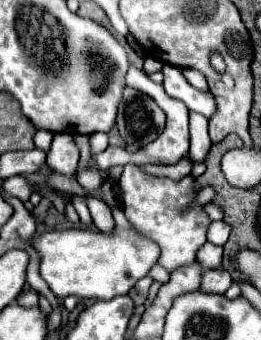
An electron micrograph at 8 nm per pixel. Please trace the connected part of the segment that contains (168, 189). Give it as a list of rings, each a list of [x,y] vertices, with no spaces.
[[[126,165],[118,179],[118,185],[122,189],[122,211],[126,219],[140,235],[146,235],[160,247],[158,265],[162,265],[166,271],[174,271],[178,267],[194,263],[196,251],[206,243],[206,225],[210,225],[210,219],[202,207],[188,209],[196,197],[194,179],[188,175],[182,181],[174,183],[168,177],[146,175],[136,165]]]

